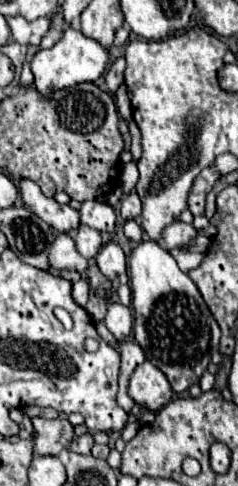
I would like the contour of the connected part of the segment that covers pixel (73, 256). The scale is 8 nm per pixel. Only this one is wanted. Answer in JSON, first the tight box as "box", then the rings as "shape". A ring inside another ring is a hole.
{"box":[48,234,88,272],"shape":[[[60,234],[56,236],[56,240],[50,246],[50,254],[48,254],[50,266],[54,270],[76,270],[76,272],[84,272],[88,268],[86,258],[82,258],[74,246],[74,240],[68,234]]]}

